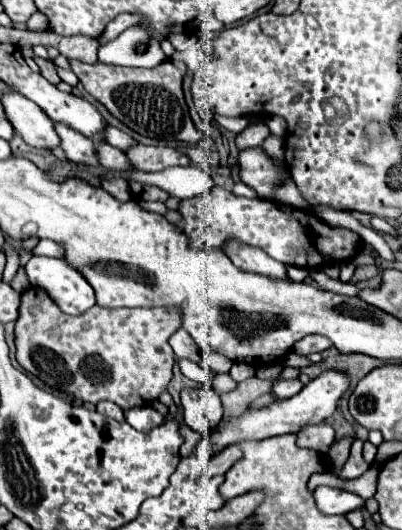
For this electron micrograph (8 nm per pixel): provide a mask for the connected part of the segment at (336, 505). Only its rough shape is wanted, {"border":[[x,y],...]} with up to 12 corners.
{"border":[[319,486],[315,504],[325,514],[349,514],[365,500],[341,488]]}

